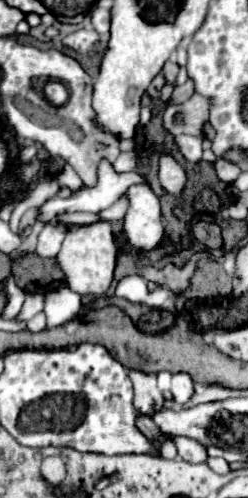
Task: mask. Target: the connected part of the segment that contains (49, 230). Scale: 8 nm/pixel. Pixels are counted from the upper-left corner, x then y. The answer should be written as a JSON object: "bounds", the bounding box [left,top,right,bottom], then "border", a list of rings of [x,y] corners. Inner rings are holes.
{"bounds":[37,223,65,257],"border":[[[47,223],[43,231],[39,233],[39,243],[37,243],[37,255],[39,257],[55,257],[61,243],[65,239],[65,231],[61,227],[55,227]]]}

